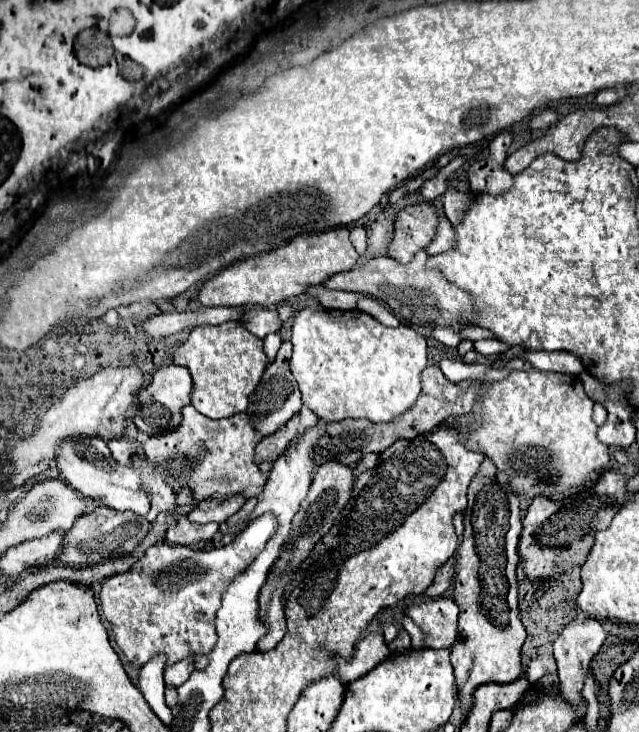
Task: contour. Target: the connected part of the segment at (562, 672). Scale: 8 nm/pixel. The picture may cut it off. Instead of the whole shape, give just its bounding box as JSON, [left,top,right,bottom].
[554,620,606,702]

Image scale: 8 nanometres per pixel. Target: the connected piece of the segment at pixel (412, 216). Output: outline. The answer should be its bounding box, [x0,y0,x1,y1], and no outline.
[388,202,438,264]

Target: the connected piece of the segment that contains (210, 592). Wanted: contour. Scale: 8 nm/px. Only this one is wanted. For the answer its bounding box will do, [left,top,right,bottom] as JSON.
[100,514,276,664]

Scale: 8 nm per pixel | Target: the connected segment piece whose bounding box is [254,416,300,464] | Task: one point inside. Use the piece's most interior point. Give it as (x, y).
(274, 446)

